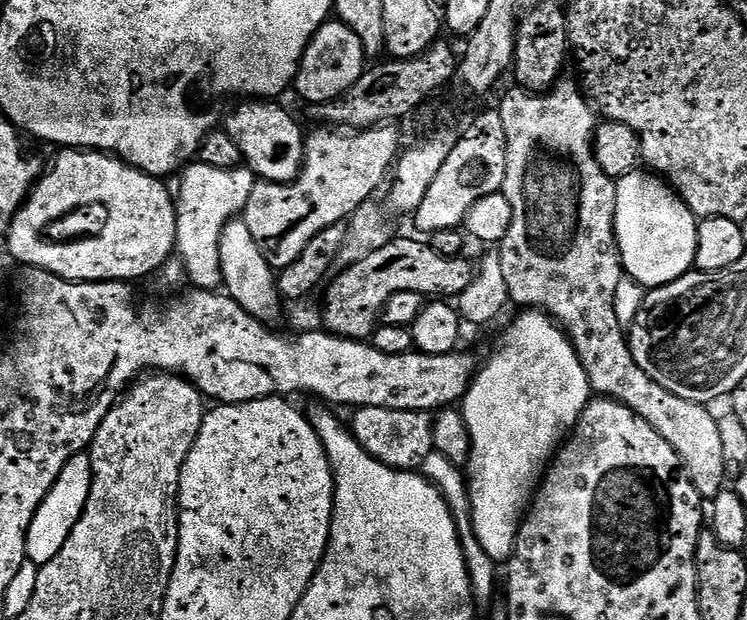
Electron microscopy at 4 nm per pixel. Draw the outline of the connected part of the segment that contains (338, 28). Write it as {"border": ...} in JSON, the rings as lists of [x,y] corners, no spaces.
{"border":[[[325,22],[312,35],[311,42],[304,50],[300,68],[296,72],[294,88],[300,91],[302,99],[308,100],[309,105],[325,104],[328,100],[337,100],[343,92],[348,92],[350,86],[359,82],[364,71],[366,71],[364,47],[354,34],[354,30],[339,22]]]}

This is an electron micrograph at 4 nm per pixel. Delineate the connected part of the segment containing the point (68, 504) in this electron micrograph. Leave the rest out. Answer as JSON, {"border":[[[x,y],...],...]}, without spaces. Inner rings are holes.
{"border":[[[87,451],[77,452],[62,466],[62,474],[58,474],[58,482],[46,494],[46,498],[38,506],[34,518],[30,522],[30,530],[26,538],[26,560],[36,565],[50,562],[66,546],[66,538],[74,530],[86,502],[90,498],[90,486],[92,485],[92,457]]]}

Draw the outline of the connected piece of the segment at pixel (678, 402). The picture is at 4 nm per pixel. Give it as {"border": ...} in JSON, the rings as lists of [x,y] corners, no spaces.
{"border":[[[561,78],[554,87],[541,93],[512,86],[498,105],[508,143],[502,191],[512,207],[510,230],[506,230],[506,238],[498,245],[508,298],[513,305],[521,304],[521,309],[548,313],[567,332],[586,370],[593,393],[600,398],[622,402],[646,418],[646,422],[650,422],[650,426],[654,426],[654,430],[674,446],[700,497],[711,502],[726,488],[722,438],[718,435],[718,419],[712,416],[713,409],[678,398],[678,394],[670,394],[670,390],[658,386],[658,382],[654,382],[654,378],[634,362],[625,325],[620,324],[618,314],[614,314],[614,294],[618,282],[626,275],[616,241],[616,180],[608,177],[596,160],[593,140],[598,116],[581,85],[572,80]]]}

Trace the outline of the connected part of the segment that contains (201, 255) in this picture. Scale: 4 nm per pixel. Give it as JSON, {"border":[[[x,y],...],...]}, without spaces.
{"border":[[[192,162],[183,169],[181,194],[176,202],[176,252],[182,261],[189,281],[196,280],[200,290],[216,290],[224,283],[220,243],[227,224],[243,213],[246,202],[254,190],[257,175],[247,166],[217,170]]]}

